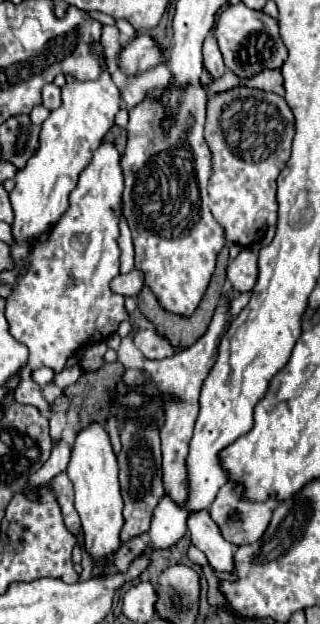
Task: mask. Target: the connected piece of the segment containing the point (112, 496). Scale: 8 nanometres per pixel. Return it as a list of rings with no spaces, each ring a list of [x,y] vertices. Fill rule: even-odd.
[[[91,422],[77,434],[71,450],[71,460],[67,466],[67,476],[75,488],[75,508],[83,524],[85,550],[95,558],[105,558],[121,544],[119,532],[123,528],[123,500],[117,480],[115,452],[103,424]]]

